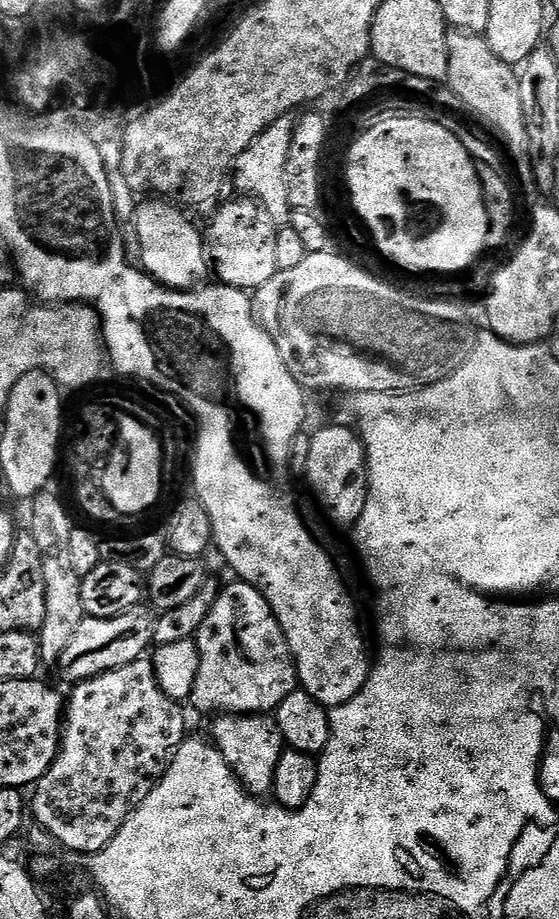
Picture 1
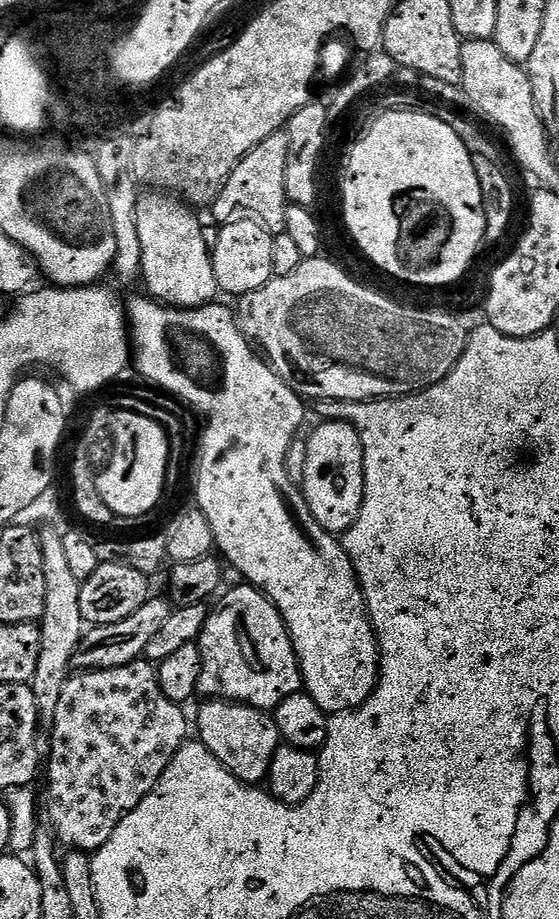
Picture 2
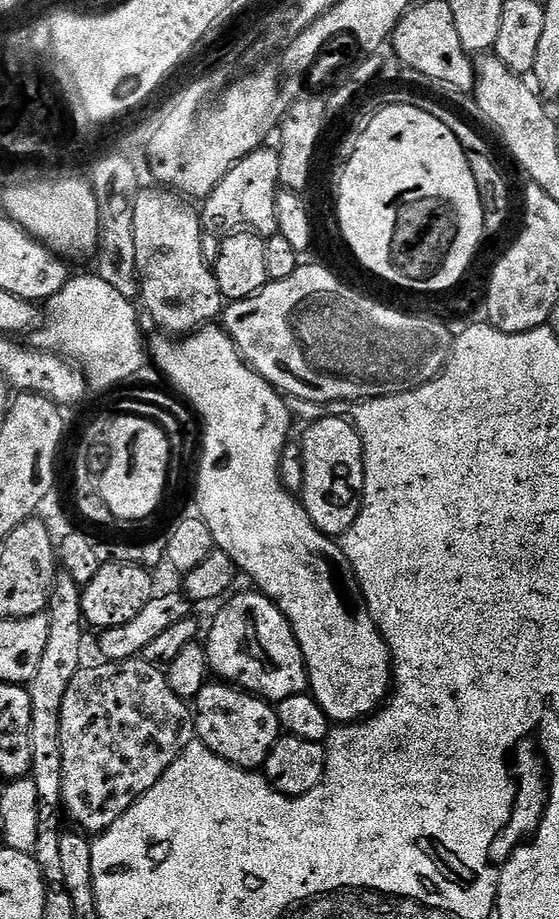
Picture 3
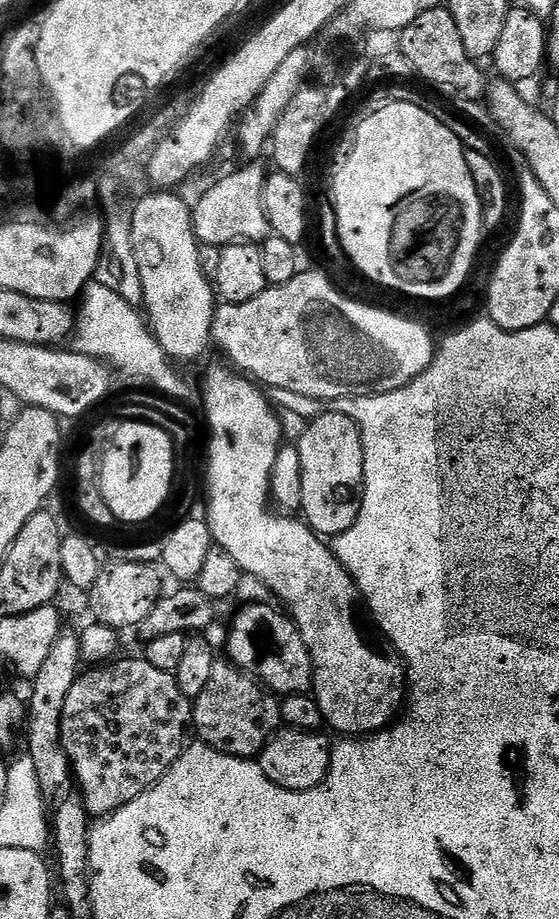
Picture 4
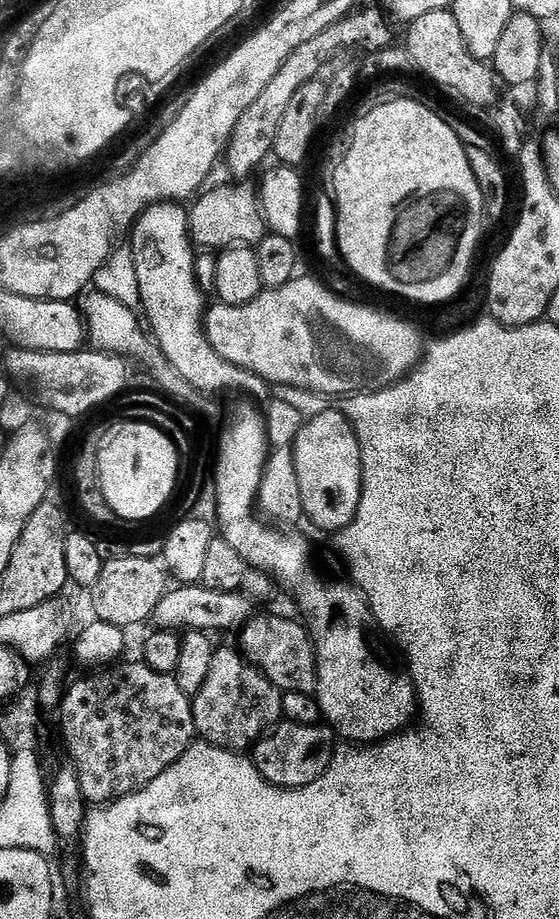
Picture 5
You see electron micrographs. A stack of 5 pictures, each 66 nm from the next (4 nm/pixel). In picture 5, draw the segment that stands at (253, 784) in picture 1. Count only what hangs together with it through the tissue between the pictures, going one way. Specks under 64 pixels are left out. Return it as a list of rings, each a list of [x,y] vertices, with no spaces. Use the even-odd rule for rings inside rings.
[[[217,647],[212,654],[210,674],[202,682],[202,690],[191,697],[197,737],[227,752],[247,753],[269,730],[281,723],[282,693],[263,672],[256,668],[235,647]]]

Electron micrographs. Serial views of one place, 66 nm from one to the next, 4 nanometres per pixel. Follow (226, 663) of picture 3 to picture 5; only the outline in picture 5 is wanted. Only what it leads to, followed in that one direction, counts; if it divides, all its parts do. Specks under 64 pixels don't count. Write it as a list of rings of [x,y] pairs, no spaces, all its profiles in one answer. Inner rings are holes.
[[[255,615],[239,633],[238,648],[244,659],[259,668],[281,693],[313,694],[316,691],[316,648],[307,627],[296,620],[287,620],[284,616]]]

